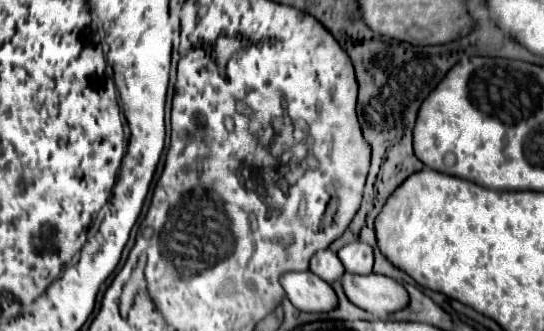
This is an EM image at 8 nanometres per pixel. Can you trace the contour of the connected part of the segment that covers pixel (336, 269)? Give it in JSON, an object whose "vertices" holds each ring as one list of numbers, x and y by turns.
{"vertices":[[327,248,327,250,319,250,311,258,311,272,317,274,319,278,323,278,325,282,333,284,335,280,339,280,339,276,343,276,345,268,343,268,341,260,337,258,337,254]]}

